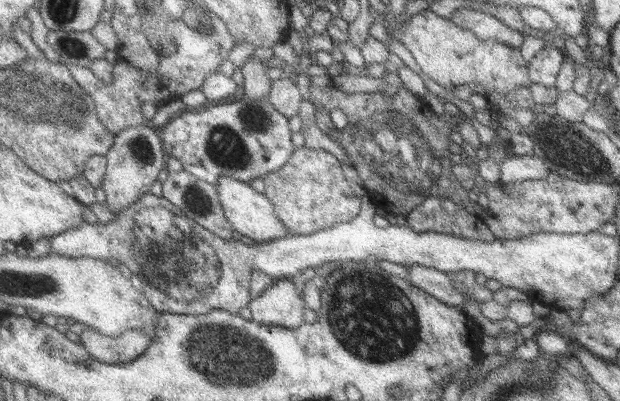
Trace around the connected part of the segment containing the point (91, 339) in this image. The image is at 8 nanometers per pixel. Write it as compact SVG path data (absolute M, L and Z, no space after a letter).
M84 328L79 342L95 360L120 365L133 362L145 354L153 341L146 331L129 330L117 337L106 336L94 329Z

